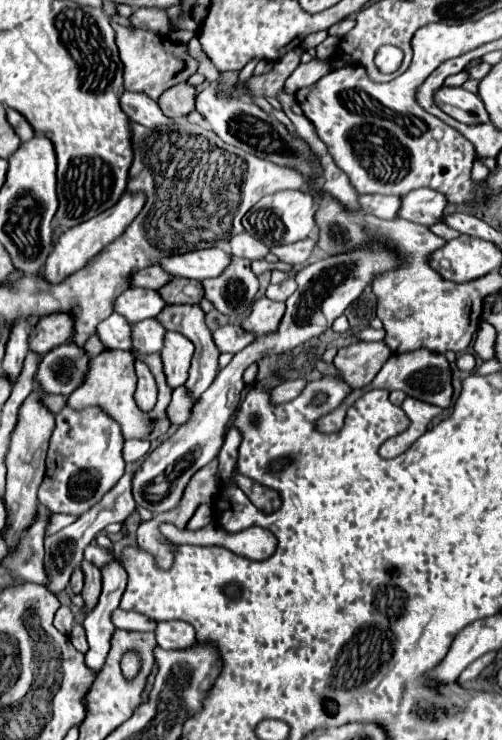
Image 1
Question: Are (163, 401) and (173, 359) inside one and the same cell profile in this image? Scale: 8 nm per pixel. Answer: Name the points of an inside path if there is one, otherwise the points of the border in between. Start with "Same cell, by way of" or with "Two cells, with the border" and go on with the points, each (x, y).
Two cells, with the border (160, 353), (161, 361), (163, 362), (164, 374), (167, 378), (167, 383), (173, 389)

